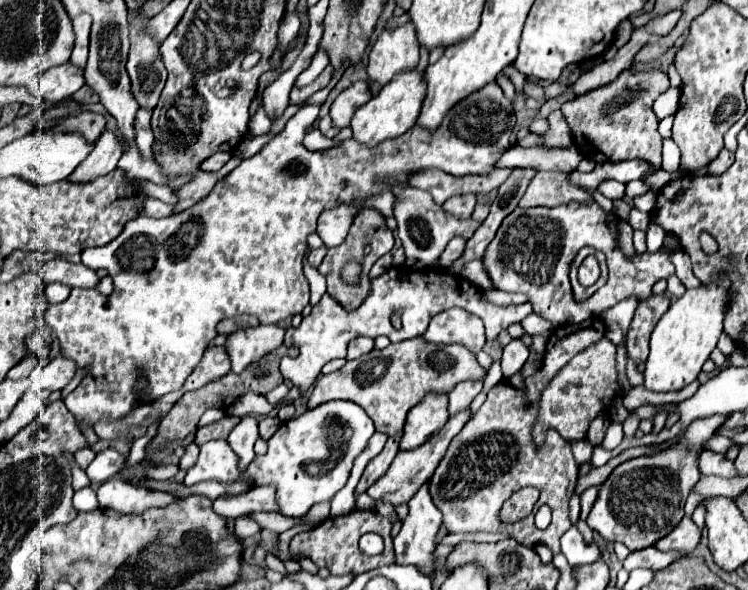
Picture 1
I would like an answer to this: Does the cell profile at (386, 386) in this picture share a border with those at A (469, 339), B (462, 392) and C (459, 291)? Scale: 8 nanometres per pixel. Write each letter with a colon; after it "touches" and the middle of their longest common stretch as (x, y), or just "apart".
A: touches (449, 343)
B: touches (464, 380)
C: touches (407, 339)

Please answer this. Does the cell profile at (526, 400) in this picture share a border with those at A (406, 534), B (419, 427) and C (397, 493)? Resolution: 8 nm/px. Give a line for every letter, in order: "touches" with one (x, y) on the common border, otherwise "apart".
A: touches (435, 504)
B: apart
C: touches (448, 448)

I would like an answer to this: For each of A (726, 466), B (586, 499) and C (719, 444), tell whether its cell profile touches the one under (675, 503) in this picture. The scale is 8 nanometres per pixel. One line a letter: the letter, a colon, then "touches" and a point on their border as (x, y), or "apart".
A: touches (698, 462)
B: touches (592, 505)
C: touches (707, 438)

